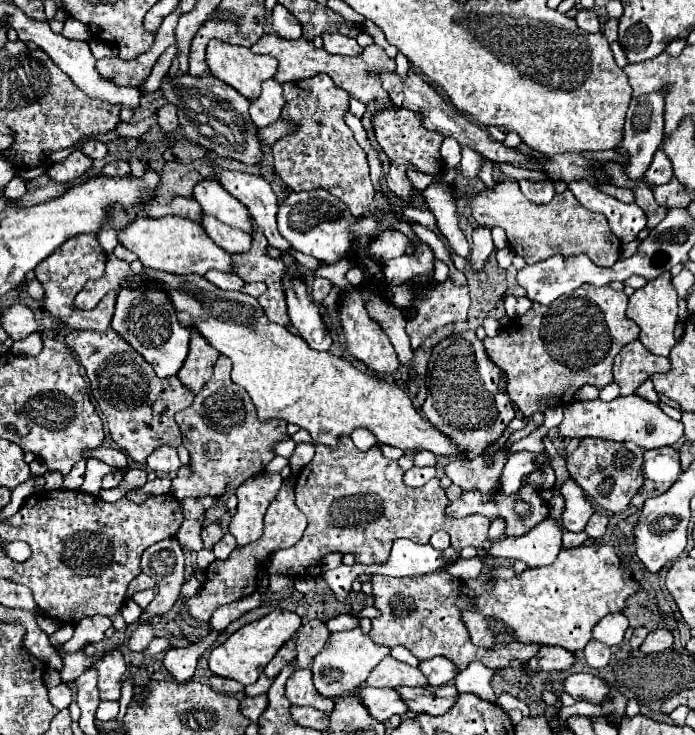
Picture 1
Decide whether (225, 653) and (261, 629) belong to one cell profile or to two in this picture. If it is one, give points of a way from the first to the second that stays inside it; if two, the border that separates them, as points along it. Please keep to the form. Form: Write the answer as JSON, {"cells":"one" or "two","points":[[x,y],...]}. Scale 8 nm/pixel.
{"cells":"one","points":[[226,661]]}

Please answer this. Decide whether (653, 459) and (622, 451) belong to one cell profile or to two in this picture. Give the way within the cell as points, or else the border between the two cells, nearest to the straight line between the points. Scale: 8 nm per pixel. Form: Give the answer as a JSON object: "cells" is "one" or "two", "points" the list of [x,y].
{"cells":"two","points":[[631,504],[631,499],[638,493],[638,490],[640,490],[643,484],[642,464],[644,451]]}

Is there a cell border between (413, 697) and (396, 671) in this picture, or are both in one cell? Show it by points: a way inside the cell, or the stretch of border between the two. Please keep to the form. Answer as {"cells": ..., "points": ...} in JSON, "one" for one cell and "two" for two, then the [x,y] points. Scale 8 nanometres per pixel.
{"cells":"two","points":[[394,689],[398,686],[411,686],[422,688],[428,687]]}

